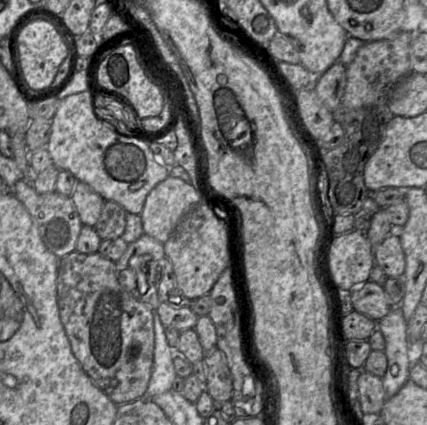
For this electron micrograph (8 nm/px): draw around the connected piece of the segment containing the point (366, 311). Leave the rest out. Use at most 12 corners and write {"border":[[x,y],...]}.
{"border":[[367,281],[349,294],[374,321],[393,308],[383,286]]}

